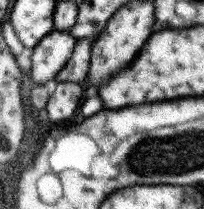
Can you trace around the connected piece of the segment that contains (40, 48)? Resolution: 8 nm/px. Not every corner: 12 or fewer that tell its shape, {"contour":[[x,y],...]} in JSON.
{"contour":[[52,30],[32,47],[30,79],[53,80],[77,39]]}

